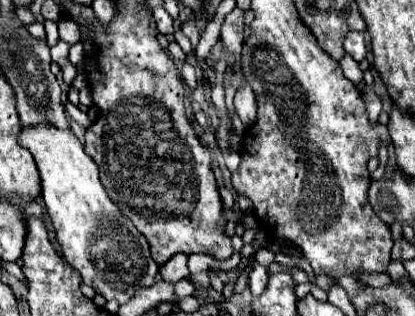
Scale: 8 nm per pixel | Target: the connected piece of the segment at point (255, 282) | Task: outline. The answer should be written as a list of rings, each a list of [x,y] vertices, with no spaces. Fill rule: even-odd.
[[[255,265],[249,273],[249,289],[253,293],[253,297],[259,297],[263,293],[263,289],[267,287],[267,279],[269,279],[269,273],[265,267],[261,265]]]

